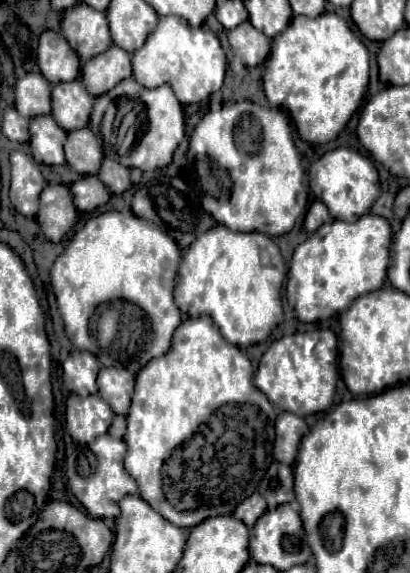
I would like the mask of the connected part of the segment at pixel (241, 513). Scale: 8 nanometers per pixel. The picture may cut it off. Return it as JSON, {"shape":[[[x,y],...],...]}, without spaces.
{"shape":[[[253,493],[251,497],[247,497],[247,501],[243,501],[235,509],[233,515],[251,529],[255,525],[255,521],[265,513],[265,509],[267,509],[267,503],[263,501],[263,497],[259,497],[259,493]]]}

